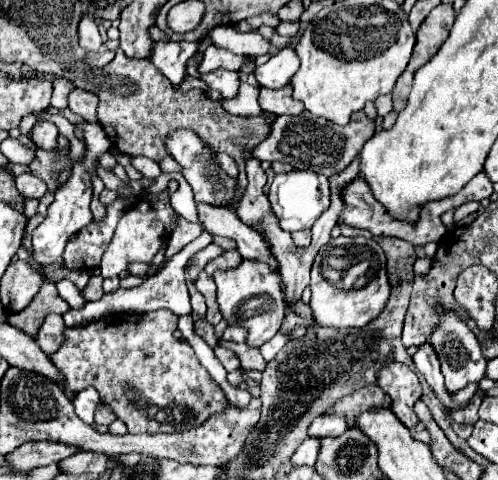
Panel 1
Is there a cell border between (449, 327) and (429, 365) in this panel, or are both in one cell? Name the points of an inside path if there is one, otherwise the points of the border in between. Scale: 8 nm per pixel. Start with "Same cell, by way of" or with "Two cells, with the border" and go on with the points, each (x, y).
Two cells, with the border (430, 341), (441, 362), (441, 371), (446, 390), (453, 395)

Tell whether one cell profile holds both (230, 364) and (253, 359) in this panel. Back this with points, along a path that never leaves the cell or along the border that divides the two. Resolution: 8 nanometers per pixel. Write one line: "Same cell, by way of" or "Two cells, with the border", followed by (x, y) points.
Two cells, with the border (219, 344), (228, 348), (228, 350), (232, 350), (232, 352), (236, 353), (236, 356), (238, 356), (238, 358), (240, 359), (241, 367)

